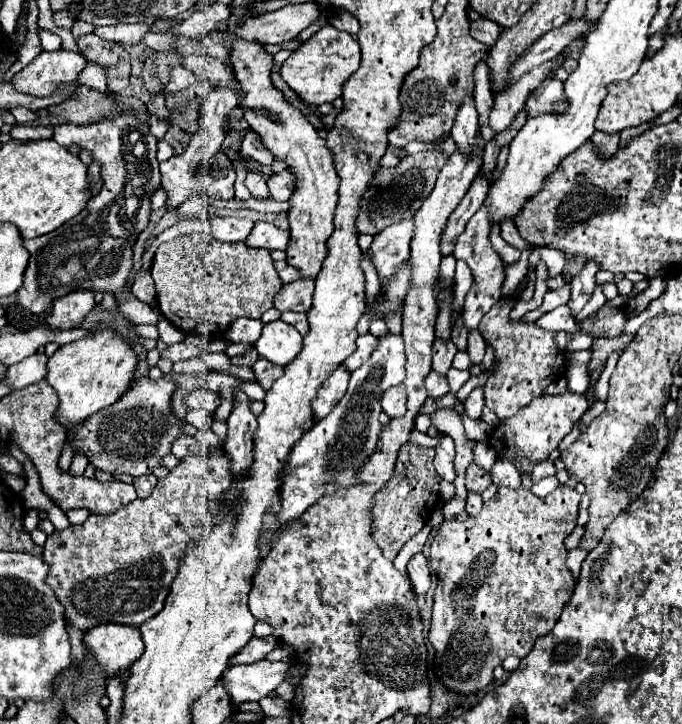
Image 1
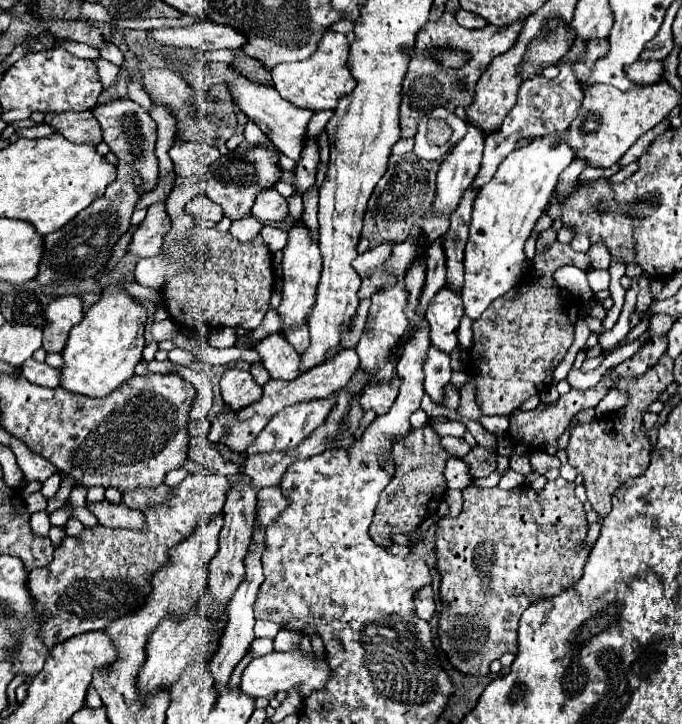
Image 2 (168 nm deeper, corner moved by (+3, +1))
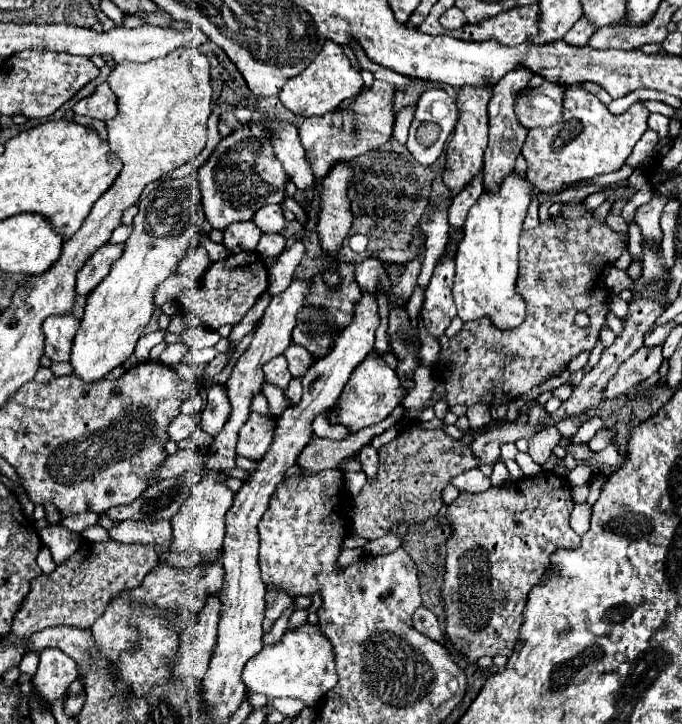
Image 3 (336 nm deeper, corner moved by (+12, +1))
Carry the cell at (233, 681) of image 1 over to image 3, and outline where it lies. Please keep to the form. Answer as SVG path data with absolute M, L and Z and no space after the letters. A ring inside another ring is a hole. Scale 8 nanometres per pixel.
M304 624L300 628L286 630L278 644L262 648L246 662L242 680L250 692L262 692L268 698L290 696L312 706L316 700L324 698L324 694L338 682L332 644L318 626Z

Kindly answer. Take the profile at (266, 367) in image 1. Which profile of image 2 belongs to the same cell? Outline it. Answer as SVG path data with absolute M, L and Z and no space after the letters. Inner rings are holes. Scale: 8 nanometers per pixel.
M227 370L221 378L221 396L233 410L255 404L261 394L263 386L253 380L249 370Z

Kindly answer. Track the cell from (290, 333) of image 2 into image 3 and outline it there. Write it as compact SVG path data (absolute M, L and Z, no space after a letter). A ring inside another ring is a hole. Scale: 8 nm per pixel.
M290 346L284 352L284 356L288 360L288 370L290 370L292 378L302 378L308 372L308 368L314 364L314 360L308 354L308 350L300 350L298 346Z

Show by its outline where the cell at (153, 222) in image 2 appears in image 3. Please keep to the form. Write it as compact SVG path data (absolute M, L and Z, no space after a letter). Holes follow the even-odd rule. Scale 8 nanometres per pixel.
M104 244L96 254L92 254L92 258L86 262L86 266L78 274L76 294L88 296L94 290L94 286L104 276L108 276L108 270L110 270L112 262L120 258L122 250L124 250L122 244Z

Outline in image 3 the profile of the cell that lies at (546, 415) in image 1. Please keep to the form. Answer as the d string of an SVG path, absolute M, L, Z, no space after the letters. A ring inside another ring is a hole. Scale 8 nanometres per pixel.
M642 346L640 350L636 350L632 358L628 358L628 362L620 366L616 378L608 382L608 390L604 392L604 398L608 400L626 394L630 388L656 374L660 364L662 364L662 346L654 346L654 348Z

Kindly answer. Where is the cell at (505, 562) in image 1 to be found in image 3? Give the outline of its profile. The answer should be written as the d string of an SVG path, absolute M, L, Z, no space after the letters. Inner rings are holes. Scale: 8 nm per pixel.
M554 472L508 482L502 488L492 486L484 494L462 492L448 506L452 536L446 544L446 574L442 590L446 602L446 636L468 662L476 662L482 656L512 654L524 622L522 612L528 592L546 572L550 554L558 548L576 548L580 544L580 536L570 528L568 522L572 508L574 502L570 496L570 484L566 478Z

